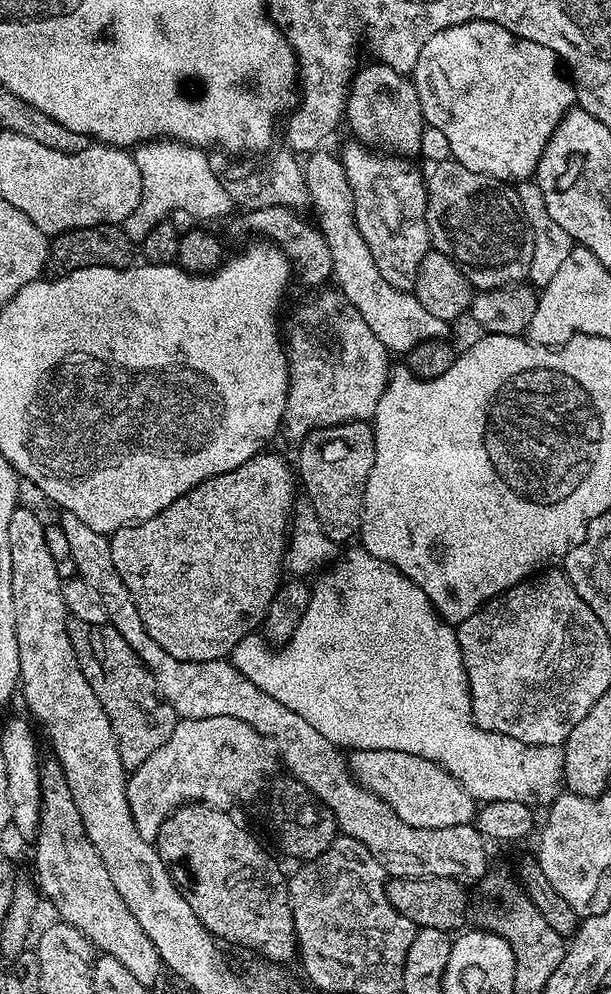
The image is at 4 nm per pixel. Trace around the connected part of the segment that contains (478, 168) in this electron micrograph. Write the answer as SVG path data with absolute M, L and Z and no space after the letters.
M485 20L462 22L458 26L450 26L438 34L434 34L434 38L430 38L422 46L422 50L418 54L418 62L412 67L410 79L413 86L418 90L418 102L422 102L425 125L429 129L437 128L444 135L444 140L448 143L449 150L452 151L449 152L451 159L458 161L462 166L466 166L466 170L474 170L478 174L486 174L505 182L524 182L535 173L538 162L542 158L542 150L546 150L546 142L550 142L558 122L574 104L572 81L562 71L561 61L554 50L550 50L546 46L538 46L538 42L523 40L520 36L515 36L510 30Z

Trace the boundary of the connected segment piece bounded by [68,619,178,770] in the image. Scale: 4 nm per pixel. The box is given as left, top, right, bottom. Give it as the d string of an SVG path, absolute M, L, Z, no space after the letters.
M69 619L68 633L78 666L82 674L86 674L90 690L94 690L98 702L102 702L102 710L106 710L110 718L118 754L125 769L142 766L142 762L146 762L146 758L150 758L150 754L154 754L154 750L158 750L170 734L174 734L178 719L176 712L154 691L148 667L140 661L138 654L134 654L134 650L130 650L130 642L126 642L126 638L122 638L122 634L118 634L111 624Z

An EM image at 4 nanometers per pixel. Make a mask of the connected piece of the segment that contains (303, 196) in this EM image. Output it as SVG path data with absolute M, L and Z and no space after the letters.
M282 148L270 166L256 166L234 164L235 160L222 150L211 151L208 155L210 170L213 170L226 192L230 195L233 205L245 211L252 211L272 206L288 207L300 212L311 205L309 188L305 184L304 169L301 161L291 149Z

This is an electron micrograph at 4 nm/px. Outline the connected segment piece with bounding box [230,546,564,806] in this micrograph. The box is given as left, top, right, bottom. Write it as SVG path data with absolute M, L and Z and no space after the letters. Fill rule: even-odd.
M363 546L355 547L350 549L345 556L343 553L319 577L321 580L317 584L311 585L310 606L306 606L306 614L302 614L302 618L298 622L298 630L294 630L294 634L288 639L287 644L277 650L266 643L263 635L247 636L242 638L242 642L238 642L238 646L234 646L230 663L246 679L254 682L254 686L258 686L258 690L270 694L270 698L282 702L282 706L294 710L294 714L300 715L301 718L306 718L306 722L310 722L310 726L314 726L314 730L318 730L318 734L322 734L322 738L326 738L341 750L358 752L362 750L402 750L403 752L411 752L414 748L415 752L422 758L445 768L464 787L464 791L469 792L472 799L477 802L485 804L490 802L522 802L529 806L537 806L536 804L551 805L552 801L561 795L564 784L563 747L546 746L539 748L533 744L523 744L514 738L503 736L497 732L483 732L476 727L472 723L472 697L468 694L468 679L466 678L466 670L462 666L462 654L458 646L455 627L440 618L435 606L430 602L430 598L426 598L426 594L414 581L406 578L390 562L386 562L382 558L374 558L374 554L367 552ZM412 720L420 720L416 724L416 744L412 744Z

